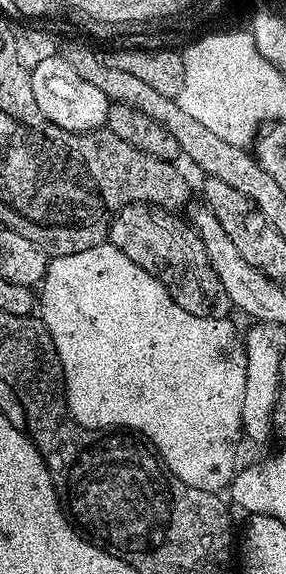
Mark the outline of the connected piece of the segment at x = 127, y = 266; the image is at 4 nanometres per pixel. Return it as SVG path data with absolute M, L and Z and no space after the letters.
M96 243L93 247L89 247L89 251L77 251L77 255L50 258L47 262L47 274L43 276L41 288L37 293L37 313L43 326L49 331L53 339L53 347L57 347L57 355L61 359L63 392L67 395L67 409L72 419L81 423L81 427L86 429L138 431L150 442L158 453L160 461L167 466L170 473L189 487L219 493L230 486L232 473L236 468L235 448L238 447L239 437L241 438L243 433L241 406L245 403L245 367L247 366L247 347L241 333L235 330L234 320L225 317L205 319L197 315L189 315L185 307L181 307L171 298L169 291L158 277L149 275L149 271L137 267L137 263L129 259L129 255L125 255L116 245L110 243Z

